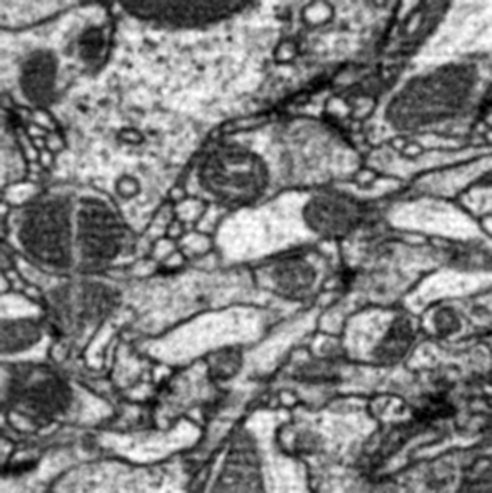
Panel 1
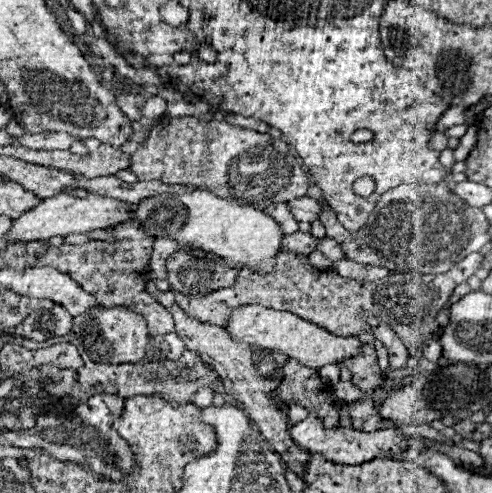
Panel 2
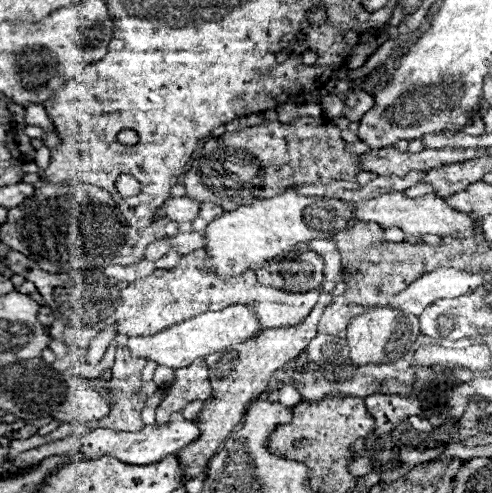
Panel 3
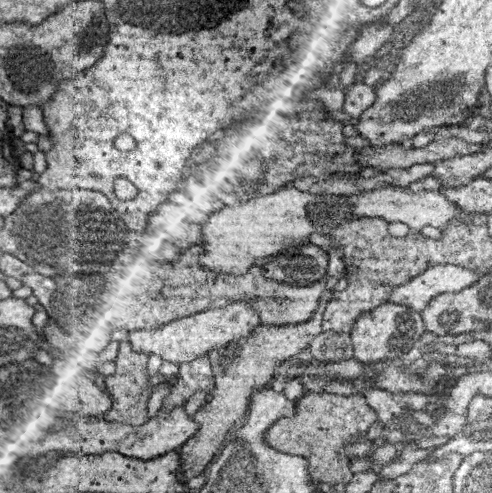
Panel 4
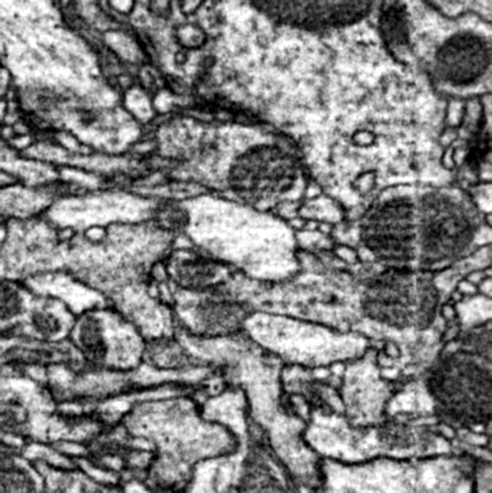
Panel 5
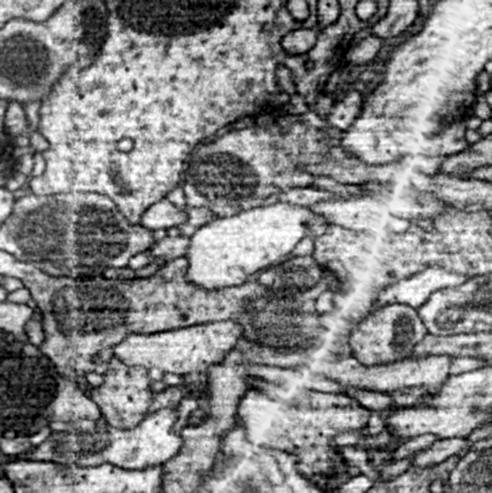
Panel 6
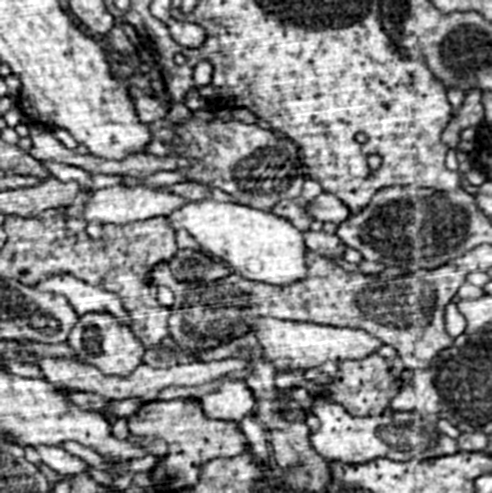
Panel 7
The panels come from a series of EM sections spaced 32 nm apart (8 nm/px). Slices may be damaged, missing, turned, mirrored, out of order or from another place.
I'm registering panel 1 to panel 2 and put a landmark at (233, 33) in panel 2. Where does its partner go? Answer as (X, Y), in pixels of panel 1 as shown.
(258, 33)

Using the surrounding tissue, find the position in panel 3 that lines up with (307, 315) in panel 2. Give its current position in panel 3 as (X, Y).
(184, 315)

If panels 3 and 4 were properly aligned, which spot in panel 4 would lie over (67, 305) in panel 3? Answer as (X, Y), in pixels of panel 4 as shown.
(64, 310)

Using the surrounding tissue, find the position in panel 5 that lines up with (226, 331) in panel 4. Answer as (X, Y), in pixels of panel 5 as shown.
(268, 336)

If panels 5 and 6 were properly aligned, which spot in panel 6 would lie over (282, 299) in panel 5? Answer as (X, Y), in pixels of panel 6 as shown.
(206, 305)

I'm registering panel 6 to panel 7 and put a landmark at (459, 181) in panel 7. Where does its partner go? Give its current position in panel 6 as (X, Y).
(29, 187)

